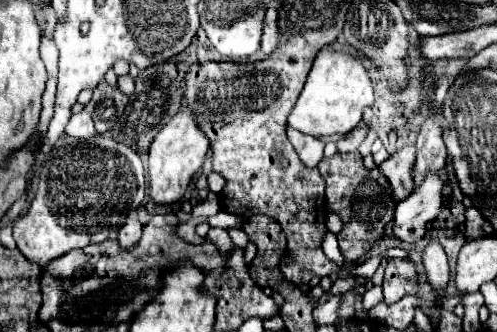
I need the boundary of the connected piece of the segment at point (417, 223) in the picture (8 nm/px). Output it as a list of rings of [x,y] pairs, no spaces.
[[[429,175],[419,189],[397,203],[393,217],[393,235],[405,243],[423,239],[427,233],[427,225],[435,221],[443,207],[443,181],[435,175]]]

